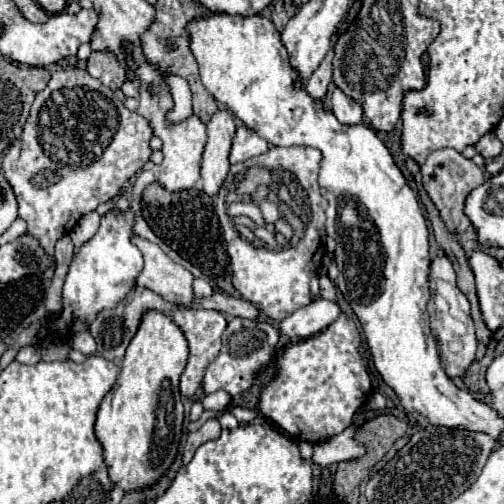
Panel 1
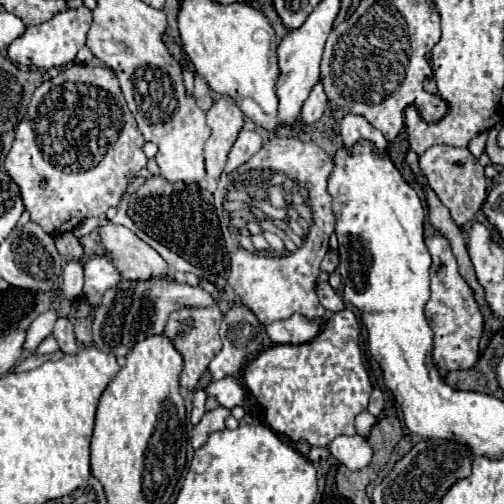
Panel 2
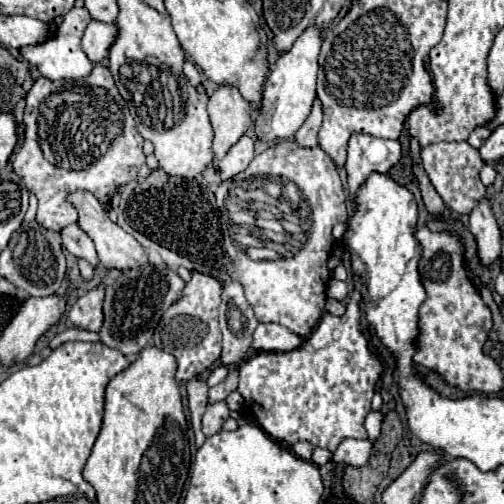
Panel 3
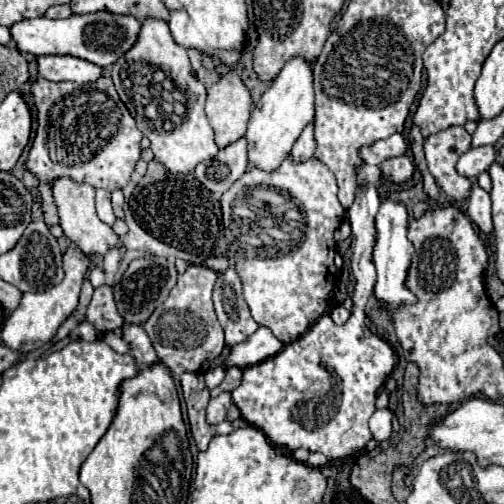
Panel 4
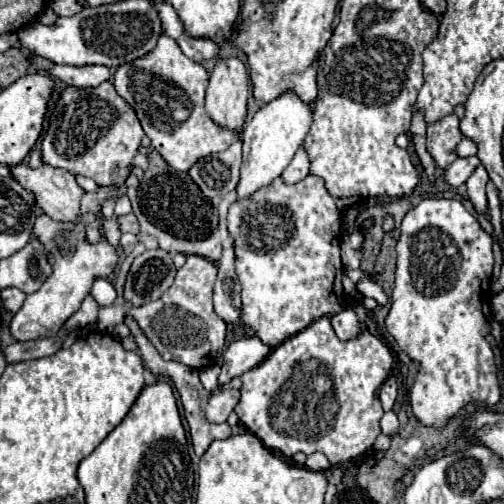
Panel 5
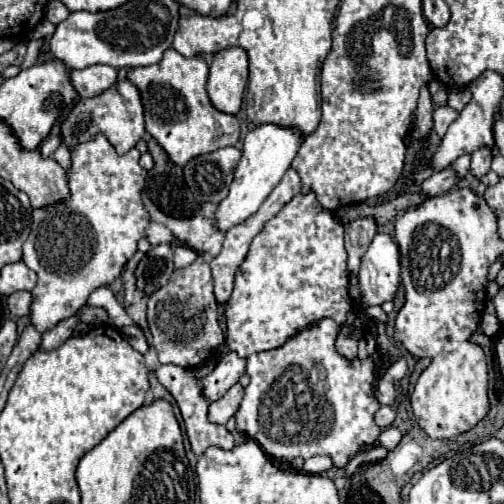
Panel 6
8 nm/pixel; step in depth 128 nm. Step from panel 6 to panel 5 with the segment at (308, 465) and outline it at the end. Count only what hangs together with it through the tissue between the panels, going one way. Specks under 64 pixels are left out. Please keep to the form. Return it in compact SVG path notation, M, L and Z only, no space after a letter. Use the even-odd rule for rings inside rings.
M316 452L316 454L310 454L310 456L308 456L308 460L306 460L306 466L308 466L310 470L316 470L316 472L322 472L322 470L330 468L330 462L328 462L328 458L326 458L324 454Z

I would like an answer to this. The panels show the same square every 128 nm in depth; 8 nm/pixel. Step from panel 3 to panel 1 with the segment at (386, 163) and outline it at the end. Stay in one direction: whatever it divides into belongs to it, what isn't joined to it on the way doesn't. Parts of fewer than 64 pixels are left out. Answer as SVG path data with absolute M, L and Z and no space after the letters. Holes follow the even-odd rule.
M338 88L332 94L332 114L340 120L340 124L344 126L352 126L352 124L364 124L364 116L362 116L362 108L360 104L356 104L352 98L344 96Z

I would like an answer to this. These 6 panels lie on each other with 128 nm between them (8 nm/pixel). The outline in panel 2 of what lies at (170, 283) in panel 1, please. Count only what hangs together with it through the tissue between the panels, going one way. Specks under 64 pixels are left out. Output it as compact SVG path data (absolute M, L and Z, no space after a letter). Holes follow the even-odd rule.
M108 220L98 228L98 234L102 252L112 260L122 278L146 280L150 276L168 276L162 256L128 228Z

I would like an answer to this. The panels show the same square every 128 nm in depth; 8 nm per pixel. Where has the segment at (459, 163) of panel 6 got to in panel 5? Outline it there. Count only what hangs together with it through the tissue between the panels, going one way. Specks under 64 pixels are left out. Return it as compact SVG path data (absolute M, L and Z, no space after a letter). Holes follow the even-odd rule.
M468 138L460 140L460 144L456 146L456 156L460 156L460 158L468 158L468 156L474 156L474 154L476 154L476 146L474 146L474 142L468 140Z

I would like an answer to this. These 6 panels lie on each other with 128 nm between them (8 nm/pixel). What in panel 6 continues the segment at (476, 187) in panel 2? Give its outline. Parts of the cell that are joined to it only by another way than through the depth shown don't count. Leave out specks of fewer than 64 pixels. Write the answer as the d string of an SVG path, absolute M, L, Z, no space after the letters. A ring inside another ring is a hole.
M450 106L436 108L436 112L434 112L434 130L438 132L440 138L446 134L448 126L450 126L458 116L460 116L460 112L454 110L454 108L450 108Z

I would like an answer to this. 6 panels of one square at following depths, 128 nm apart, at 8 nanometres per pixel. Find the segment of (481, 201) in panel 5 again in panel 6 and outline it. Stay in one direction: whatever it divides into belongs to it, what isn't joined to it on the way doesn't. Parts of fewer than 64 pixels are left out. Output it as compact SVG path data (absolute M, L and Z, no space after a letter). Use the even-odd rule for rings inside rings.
M484 146L476 152L472 152L472 164L470 164L470 172L480 178L490 170L490 162L492 162L492 154L490 154L490 146Z

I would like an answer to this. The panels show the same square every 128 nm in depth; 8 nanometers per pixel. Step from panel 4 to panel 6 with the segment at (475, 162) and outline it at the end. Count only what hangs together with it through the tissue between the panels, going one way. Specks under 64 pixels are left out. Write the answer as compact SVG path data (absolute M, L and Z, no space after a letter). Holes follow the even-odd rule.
M446 168L446 170L436 172L436 174L430 176L428 180L424 180L420 192L422 192L422 196L424 196L426 200L430 200L430 198L436 198L436 196L448 192L448 190L454 188L454 186L456 186L454 170L452 170L452 168Z

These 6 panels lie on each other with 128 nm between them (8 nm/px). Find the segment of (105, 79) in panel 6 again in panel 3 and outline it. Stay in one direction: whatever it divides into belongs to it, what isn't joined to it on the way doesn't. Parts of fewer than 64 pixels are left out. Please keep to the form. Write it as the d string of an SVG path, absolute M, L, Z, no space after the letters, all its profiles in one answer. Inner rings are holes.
M74 8L64 16L64 22L58 26L58 32L46 40L44 44L38 46L26 46L22 48L22 56L40 70L40 74L48 80L58 80L58 78L66 78L66 80L80 80L84 76L88 76L88 72L92 72L94 64L88 60L88 56L82 52L80 48L80 36L86 28L86 24L90 22L90 14L86 8Z

